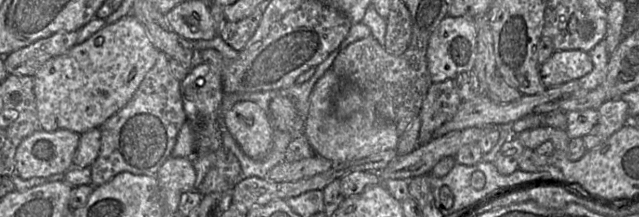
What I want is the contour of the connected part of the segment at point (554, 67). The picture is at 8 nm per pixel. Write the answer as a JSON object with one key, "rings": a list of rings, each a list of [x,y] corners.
{"rings":[[[559,50],[539,67],[543,85],[548,88],[579,80],[593,69],[588,52],[582,50]]]}

